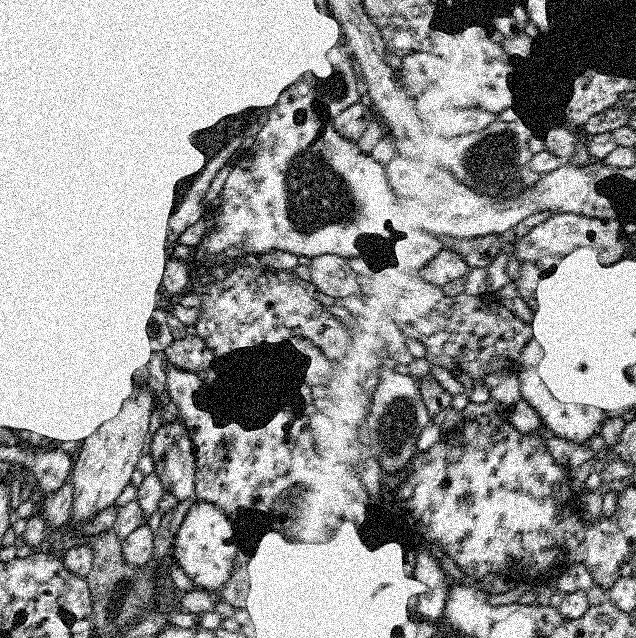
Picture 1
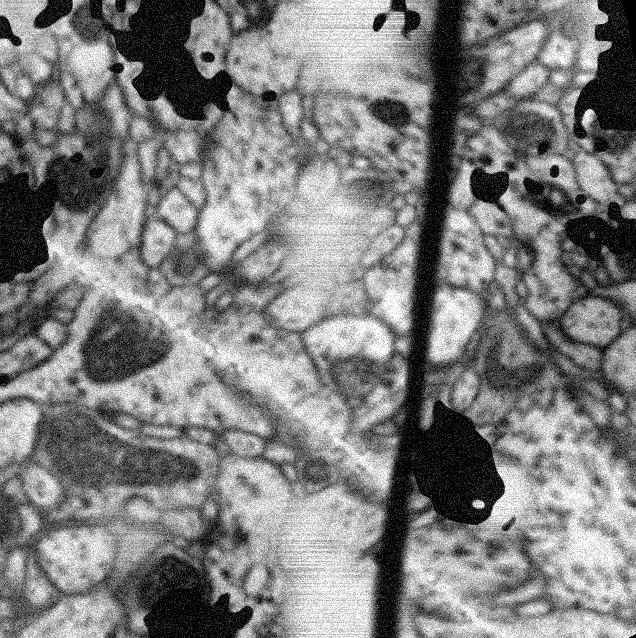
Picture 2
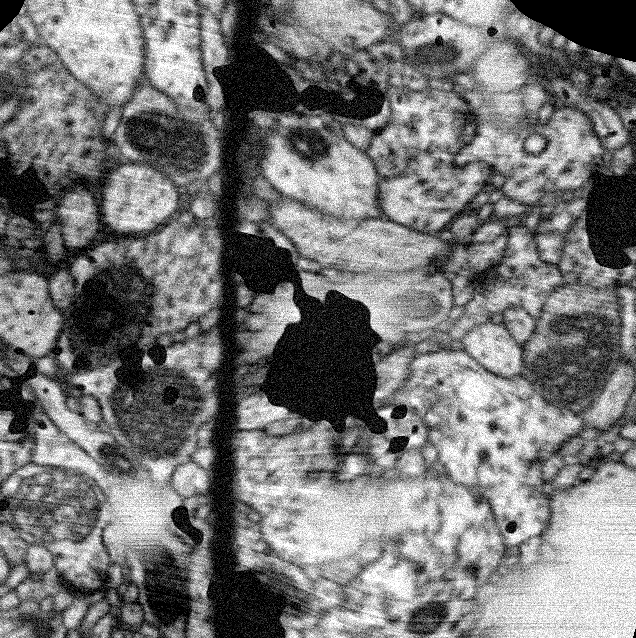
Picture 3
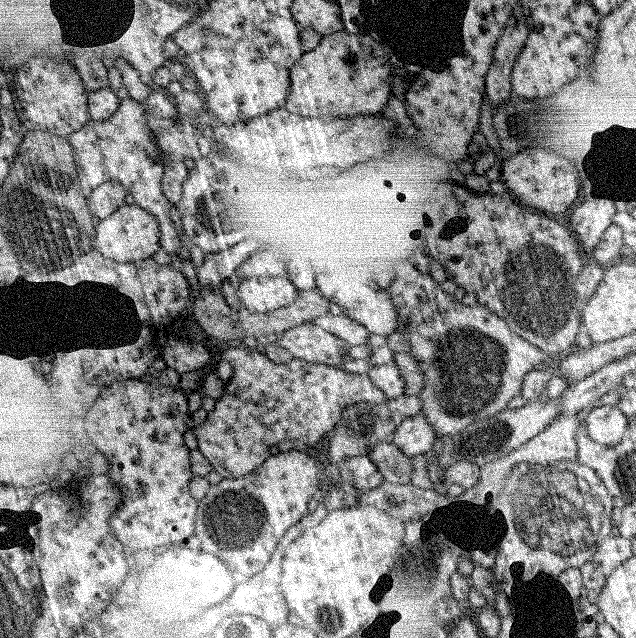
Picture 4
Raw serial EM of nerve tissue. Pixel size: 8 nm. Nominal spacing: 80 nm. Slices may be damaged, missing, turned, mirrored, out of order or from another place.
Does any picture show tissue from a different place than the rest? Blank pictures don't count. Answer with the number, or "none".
none

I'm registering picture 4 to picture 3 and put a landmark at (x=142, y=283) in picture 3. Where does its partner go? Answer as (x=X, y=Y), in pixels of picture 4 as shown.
(x=512, y=248)

